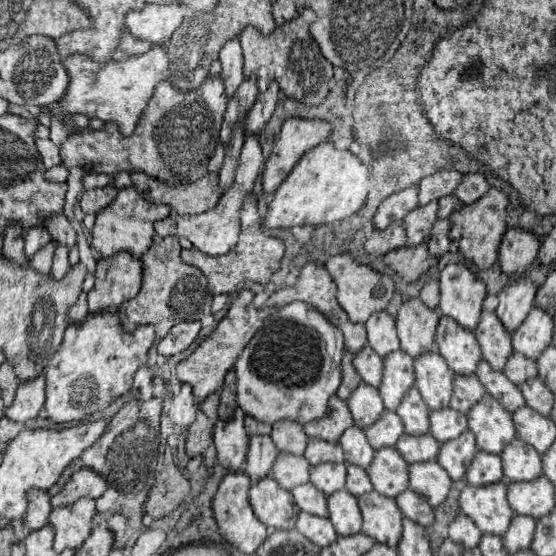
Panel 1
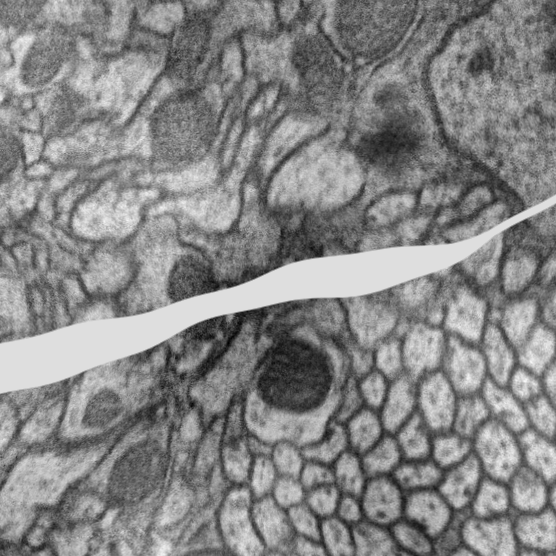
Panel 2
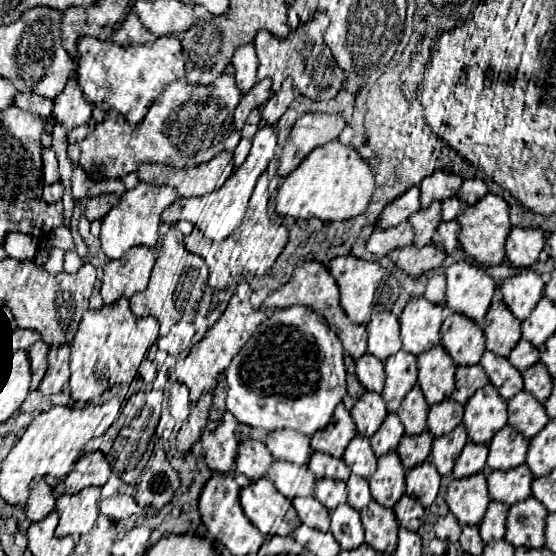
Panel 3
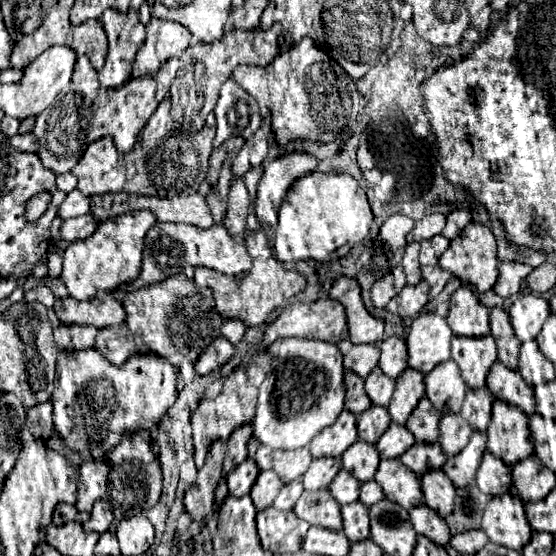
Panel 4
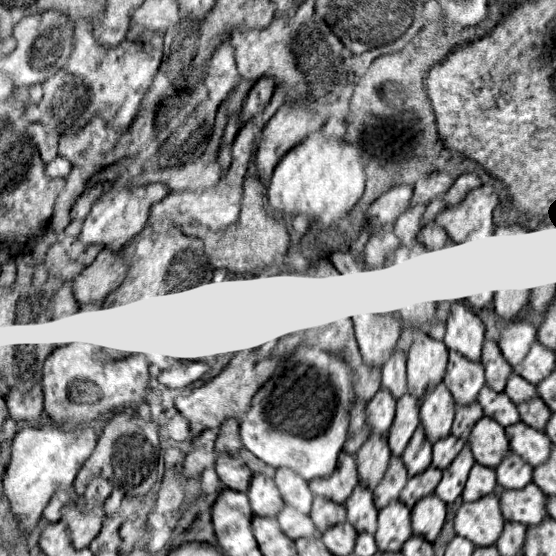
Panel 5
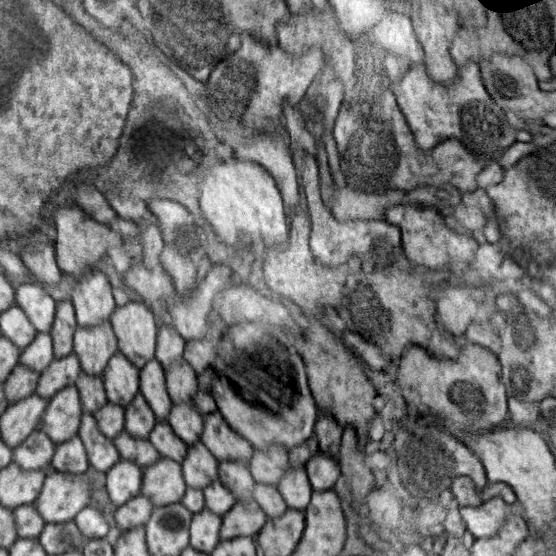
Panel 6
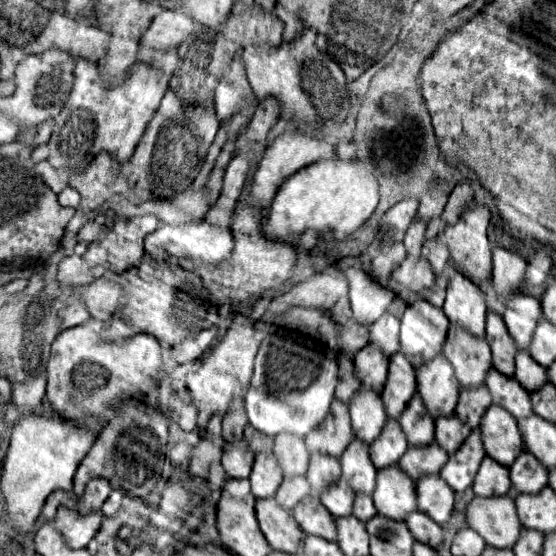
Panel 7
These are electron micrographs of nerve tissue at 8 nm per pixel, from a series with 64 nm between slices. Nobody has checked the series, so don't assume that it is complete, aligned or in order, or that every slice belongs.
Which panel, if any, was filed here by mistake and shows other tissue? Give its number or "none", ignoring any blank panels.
none

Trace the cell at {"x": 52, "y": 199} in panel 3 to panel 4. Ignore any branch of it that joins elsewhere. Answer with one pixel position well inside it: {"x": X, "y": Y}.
{"x": 67, "y": 182}

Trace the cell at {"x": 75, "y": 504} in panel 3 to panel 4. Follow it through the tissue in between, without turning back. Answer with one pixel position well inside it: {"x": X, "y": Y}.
{"x": 71, "y": 541}

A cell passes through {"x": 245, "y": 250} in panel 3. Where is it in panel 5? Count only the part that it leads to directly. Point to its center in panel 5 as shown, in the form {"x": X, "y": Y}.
{"x": 258, "y": 240}

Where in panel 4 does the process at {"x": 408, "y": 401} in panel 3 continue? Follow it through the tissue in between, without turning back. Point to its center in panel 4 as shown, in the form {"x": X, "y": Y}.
{"x": 425, "y": 421}

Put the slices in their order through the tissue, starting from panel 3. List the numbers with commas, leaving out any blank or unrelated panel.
3, 1, 2, 5, 7, 6, 4

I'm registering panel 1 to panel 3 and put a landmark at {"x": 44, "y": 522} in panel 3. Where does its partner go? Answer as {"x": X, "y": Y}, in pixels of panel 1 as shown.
{"x": 41, "y": 531}

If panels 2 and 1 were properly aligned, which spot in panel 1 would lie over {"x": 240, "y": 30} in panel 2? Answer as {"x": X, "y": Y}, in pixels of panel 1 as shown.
{"x": 239, "y": 34}

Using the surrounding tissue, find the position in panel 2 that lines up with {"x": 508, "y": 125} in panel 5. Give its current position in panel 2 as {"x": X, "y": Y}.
{"x": 514, "y": 116}

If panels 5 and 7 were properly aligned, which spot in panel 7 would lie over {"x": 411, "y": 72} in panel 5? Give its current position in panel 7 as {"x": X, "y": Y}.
{"x": 405, "y": 78}

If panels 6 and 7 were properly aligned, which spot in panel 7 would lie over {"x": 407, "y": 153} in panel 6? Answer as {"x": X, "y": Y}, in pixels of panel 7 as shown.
{"x": 139, "y": 166}

